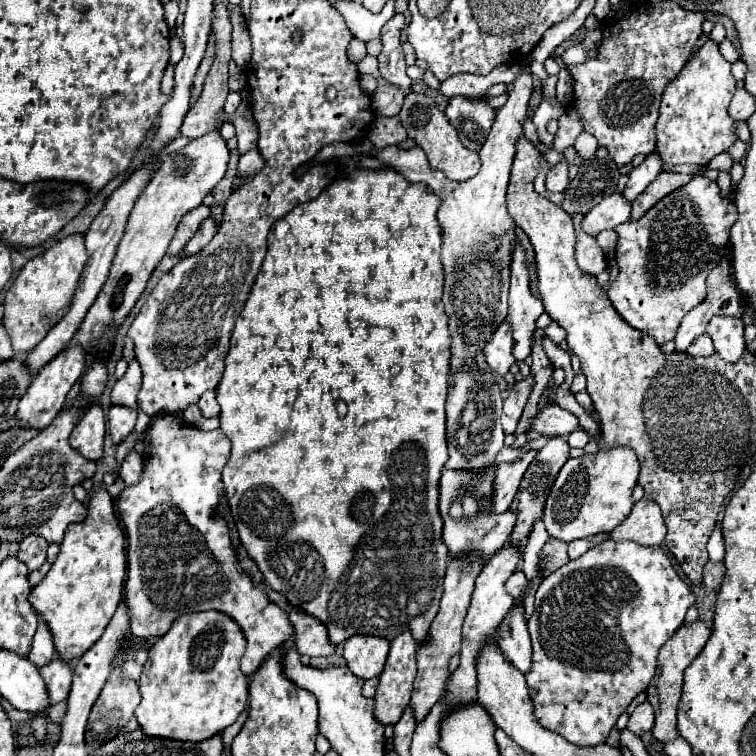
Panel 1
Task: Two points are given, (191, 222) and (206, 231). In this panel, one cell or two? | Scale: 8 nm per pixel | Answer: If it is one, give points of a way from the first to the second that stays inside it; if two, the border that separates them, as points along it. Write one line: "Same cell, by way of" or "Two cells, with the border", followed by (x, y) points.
Two cells, with the border (183, 256), (184, 247), (186, 247), (188, 241), (194, 236), (202, 221), (210, 216)

